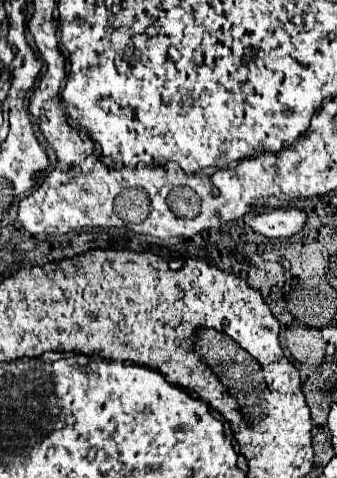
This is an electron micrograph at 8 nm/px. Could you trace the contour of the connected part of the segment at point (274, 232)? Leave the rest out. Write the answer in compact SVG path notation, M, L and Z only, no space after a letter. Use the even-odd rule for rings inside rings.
M271 209L255 215L249 227L269 239L289 239L297 235L307 223L307 213L303 209Z

